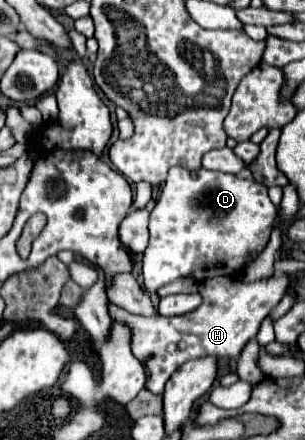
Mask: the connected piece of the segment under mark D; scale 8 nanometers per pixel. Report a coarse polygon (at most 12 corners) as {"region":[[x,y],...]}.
{"region":[[171,168],[147,292],[237,278],[277,208],[251,178]]}

